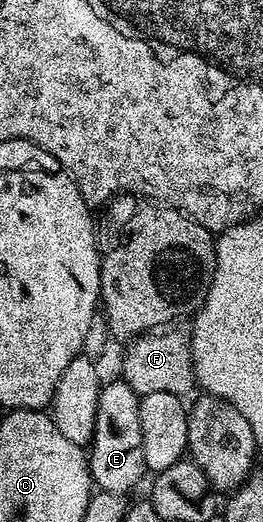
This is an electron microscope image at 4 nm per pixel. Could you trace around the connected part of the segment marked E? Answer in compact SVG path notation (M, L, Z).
M121 381L101 384L98 393L98 416L94 426L94 440L88 444L90 478L100 491L129 496L130 490L147 474L140 433L140 396Z

